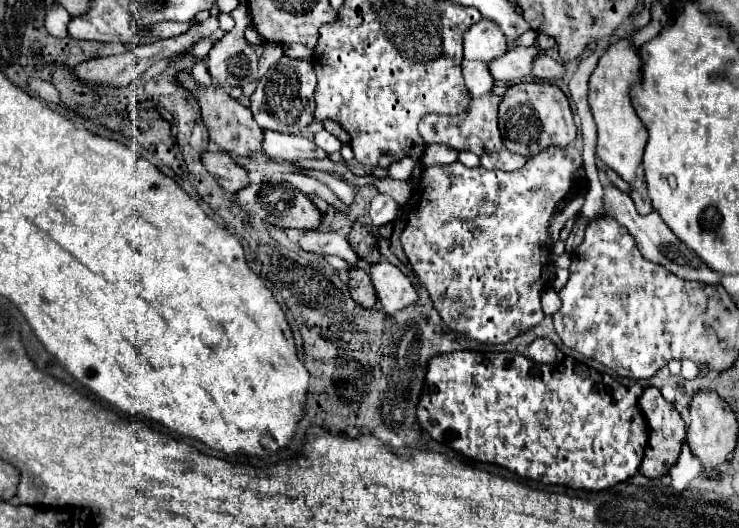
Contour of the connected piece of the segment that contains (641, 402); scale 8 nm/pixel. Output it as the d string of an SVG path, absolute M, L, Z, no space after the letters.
M654 386L644 388L642 396L638 398L638 408L640 408L642 416L646 418L648 436L650 436L648 444L644 448L644 458L642 458L642 464L640 464L640 474L644 474L648 478L662 478L678 460L682 442L684 442L684 436L686 436L686 424L680 418L678 410L668 400L664 400L660 390L654 388Z

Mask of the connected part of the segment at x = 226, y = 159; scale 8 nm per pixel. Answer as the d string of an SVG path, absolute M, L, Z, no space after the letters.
M206 150L206 152L202 152L202 164L212 176L218 178L220 186L230 194L238 192L242 186L248 184L246 170L242 166L238 166L226 152L208 152Z

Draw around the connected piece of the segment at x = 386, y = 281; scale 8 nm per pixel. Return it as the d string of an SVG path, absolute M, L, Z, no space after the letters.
M390 262L372 264L370 280L374 284L378 302L382 304L386 314L394 314L418 300L410 278Z

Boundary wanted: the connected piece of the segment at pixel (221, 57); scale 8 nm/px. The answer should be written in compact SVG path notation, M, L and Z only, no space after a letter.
M240 3L230 15L235 21L234 28L212 46L212 50L208 54L208 62L206 62L214 84L224 90L230 90L234 86L246 86L258 78L258 56L254 52L254 46L244 37L245 29L252 22L248 5Z

